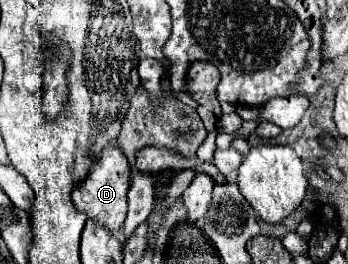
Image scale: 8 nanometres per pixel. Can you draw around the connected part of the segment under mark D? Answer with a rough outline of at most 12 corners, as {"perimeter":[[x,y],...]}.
{"perimeter":[[103,149],[73,191],[77,211],[117,233],[127,215],[127,157]]}

